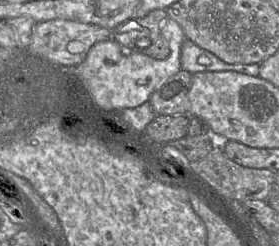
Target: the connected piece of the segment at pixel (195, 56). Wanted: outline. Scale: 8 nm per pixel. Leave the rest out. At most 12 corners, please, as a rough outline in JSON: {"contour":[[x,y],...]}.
{"contour":[[185,39],[181,69],[259,76],[260,64],[229,64]]}

